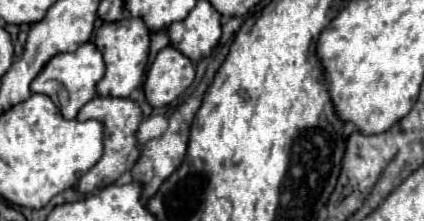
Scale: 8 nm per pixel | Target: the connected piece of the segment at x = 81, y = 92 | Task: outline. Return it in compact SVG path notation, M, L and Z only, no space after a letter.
M88 41L88 43L80 45L72 53L58 53L58 55L54 55L48 61L48 65L42 69L42 73L32 81L30 89L32 89L32 93L44 93L44 95L48 95L56 105L60 103L62 115L66 119L74 119L78 115L78 111L90 99L96 97L96 85L104 77L104 73L106 73L104 57L98 51L98 47L92 41Z

